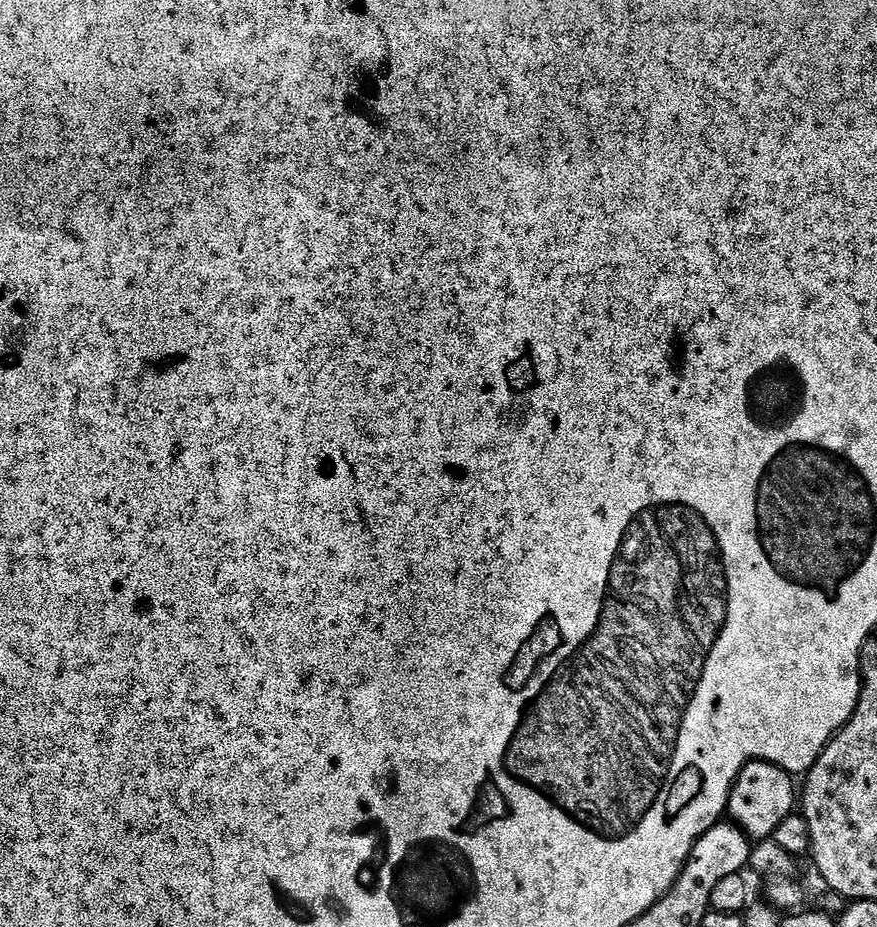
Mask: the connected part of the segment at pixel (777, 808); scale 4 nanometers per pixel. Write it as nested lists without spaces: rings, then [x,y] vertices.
[[[753,760],[736,776],[728,795],[727,815],[739,824],[753,841],[759,842],[775,833],[776,828],[793,815],[798,804],[798,788],[792,785],[793,777],[767,760]]]

